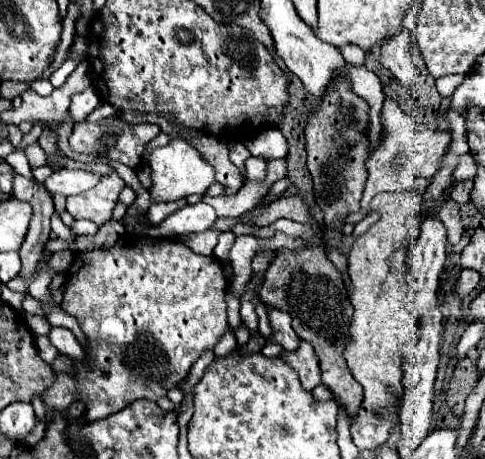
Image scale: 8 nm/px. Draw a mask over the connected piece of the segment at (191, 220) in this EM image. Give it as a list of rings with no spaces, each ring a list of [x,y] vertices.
[[[206,203],[186,205],[184,209],[172,213],[166,221],[162,221],[156,229],[142,231],[142,235],[148,237],[176,237],[184,233],[202,233],[212,227],[216,221],[216,211]]]

